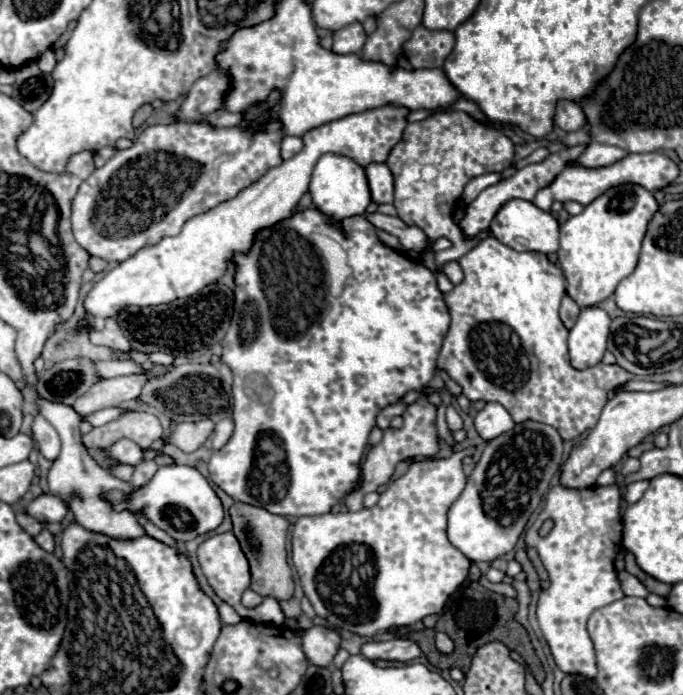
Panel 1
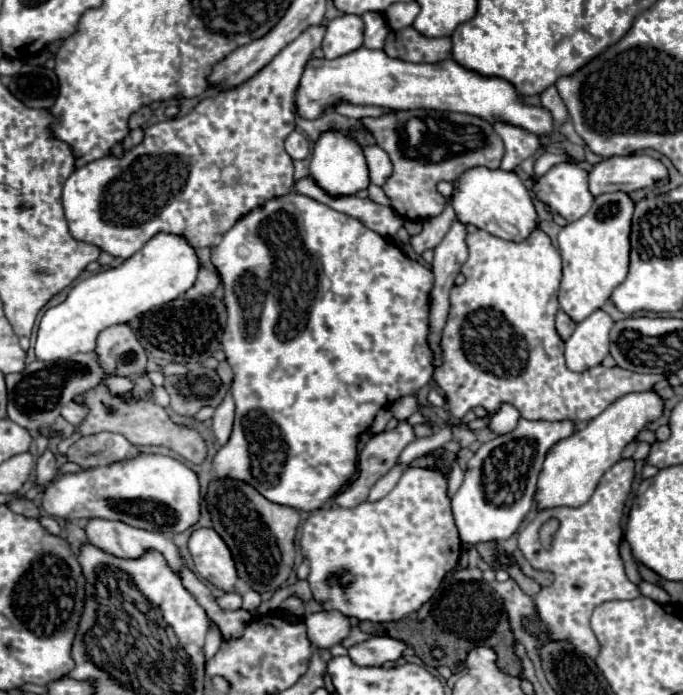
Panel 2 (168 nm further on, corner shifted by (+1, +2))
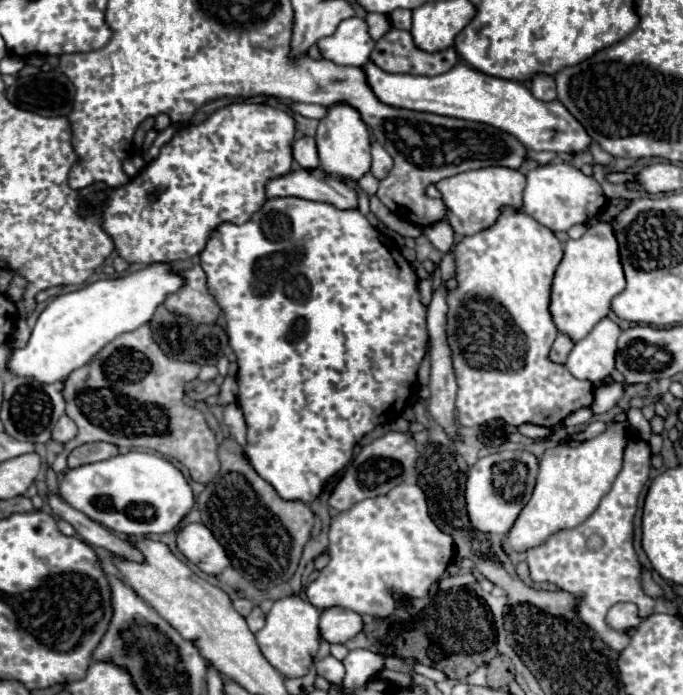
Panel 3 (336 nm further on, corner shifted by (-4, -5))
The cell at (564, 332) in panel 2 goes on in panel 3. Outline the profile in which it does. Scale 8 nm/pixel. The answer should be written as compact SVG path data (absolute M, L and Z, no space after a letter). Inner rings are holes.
M558 334L558 338L552 344L552 350L550 350L548 358L552 362L556 362L556 364L564 364L568 354L570 354L570 350L572 350L572 346L574 346L574 342L566 334Z

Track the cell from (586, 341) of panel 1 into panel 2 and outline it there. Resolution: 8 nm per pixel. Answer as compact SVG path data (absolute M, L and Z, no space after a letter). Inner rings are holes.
M597 309L577 323L573 335L565 341L565 361L571 371L585 371L603 361L609 353L609 329L613 319Z

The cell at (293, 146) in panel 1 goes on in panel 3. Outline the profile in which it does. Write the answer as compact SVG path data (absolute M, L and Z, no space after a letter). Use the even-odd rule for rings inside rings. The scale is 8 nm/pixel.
M302 136L300 140L296 140L294 146L292 146L292 154L294 154L294 160L302 168L312 170L312 168L320 166L318 152L316 152L316 140L312 136Z

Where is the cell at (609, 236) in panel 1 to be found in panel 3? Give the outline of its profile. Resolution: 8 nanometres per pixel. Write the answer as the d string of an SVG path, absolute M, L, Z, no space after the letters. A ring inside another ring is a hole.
M592 222L580 240L568 240L564 246L564 258L556 268L550 292L550 314L558 332L568 334L574 342L590 334L590 330L606 318L610 302L626 286L618 242L612 234L610 222Z

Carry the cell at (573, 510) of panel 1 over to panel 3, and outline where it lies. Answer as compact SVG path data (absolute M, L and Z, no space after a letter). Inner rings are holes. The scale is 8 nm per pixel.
M630 434L628 436L628 442L626 442L626 448L624 448L624 458L622 458L622 470L618 474L618 478L614 480L614 486L612 490L600 500L598 508L594 510L594 514L584 520L580 526L572 528L572 530L562 530L554 536L550 536L542 546L536 546L536 548L530 548L526 552L526 562L530 566L530 576L534 582L554 582L558 588L566 590L566 592L572 592L576 598L580 598L578 602L578 614L582 618L584 624L588 624L590 628L596 630L596 634L614 650L624 650L624 646L628 646L628 638L632 638L632 630L624 630L624 632L618 632L618 630L612 630L608 624L606 624L606 612L616 604L616 602L632 602L638 606L638 614L640 618L648 618L652 612L654 612L654 600L650 596L646 596L642 592L642 586L640 586L640 576L642 576L642 566L638 562L638 556L634 552L634 546L632 546L632 534L634 534L634 526L632 526L632 518L636 514L636 508L638 508L638 496L642 492L642 486L648 482L648 476L650 476L650 458L652 458L652 452L650 452L650 444L644 442L640 436L636 434Z

